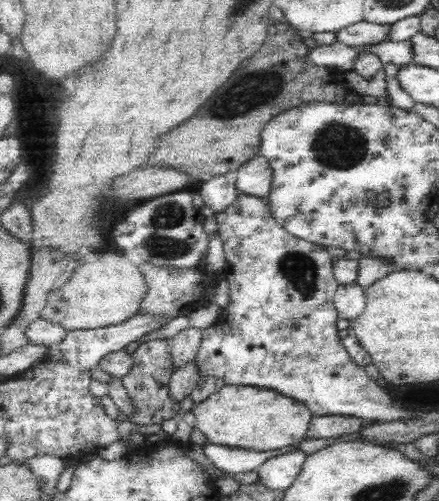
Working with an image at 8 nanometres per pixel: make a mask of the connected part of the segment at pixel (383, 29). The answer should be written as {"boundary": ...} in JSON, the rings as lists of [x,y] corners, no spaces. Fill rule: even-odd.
{"boundary":[[[358,22],[340,30],[338,42],[346,44],[348,48],[370,48],[384,42],[392,42],[392,24],[374,24],[374,22]]]}

